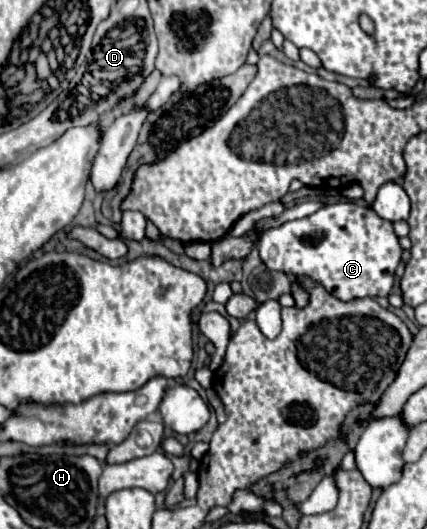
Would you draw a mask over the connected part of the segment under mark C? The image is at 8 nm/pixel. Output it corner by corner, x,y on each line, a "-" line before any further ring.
350,200
322,206
312,216
266,230
258,242
258,250
270,270
310,276
340,300
388,296
402,256
392,222
378,218
372,208

